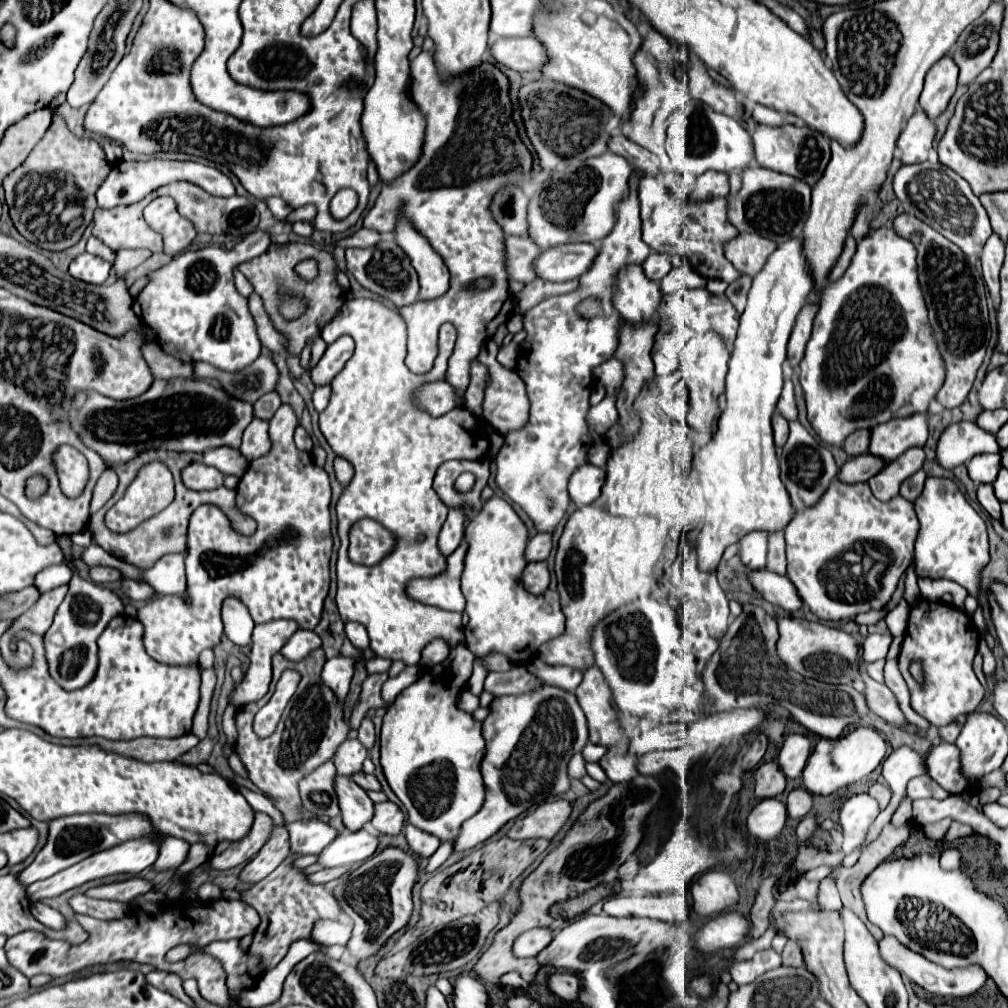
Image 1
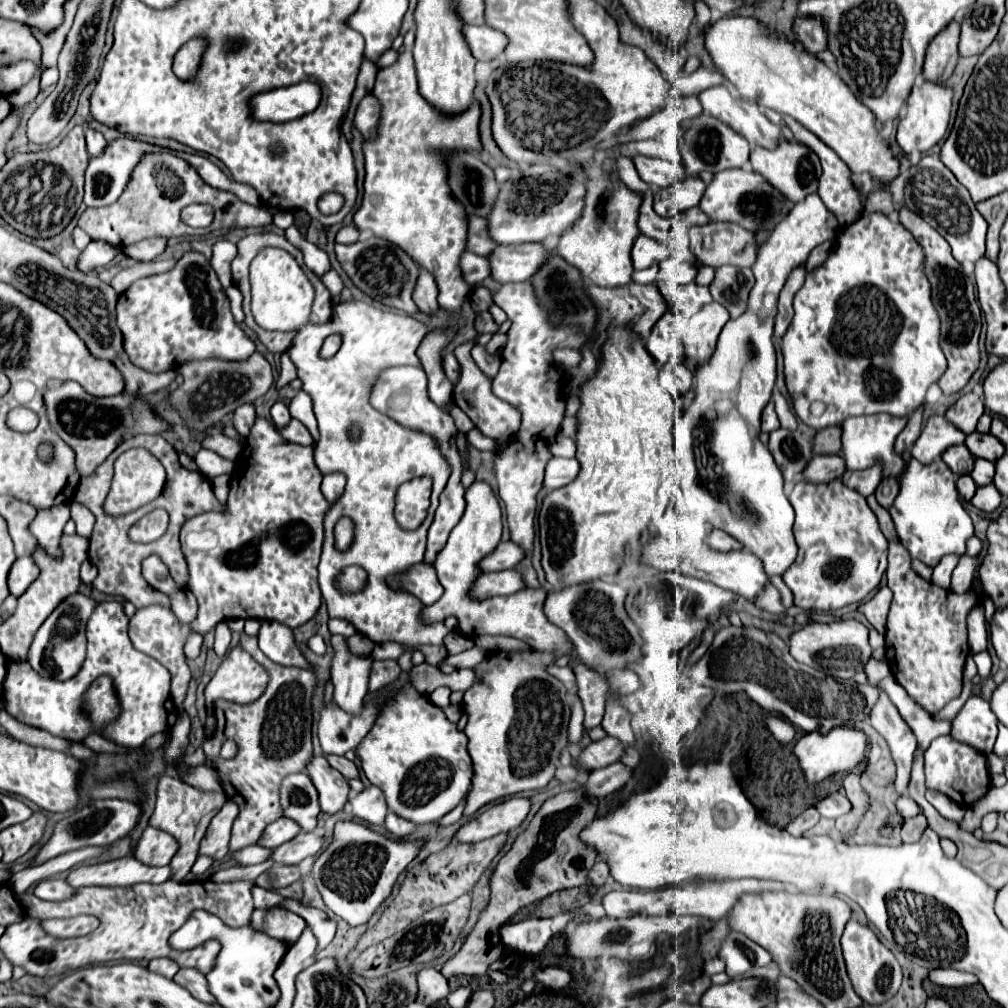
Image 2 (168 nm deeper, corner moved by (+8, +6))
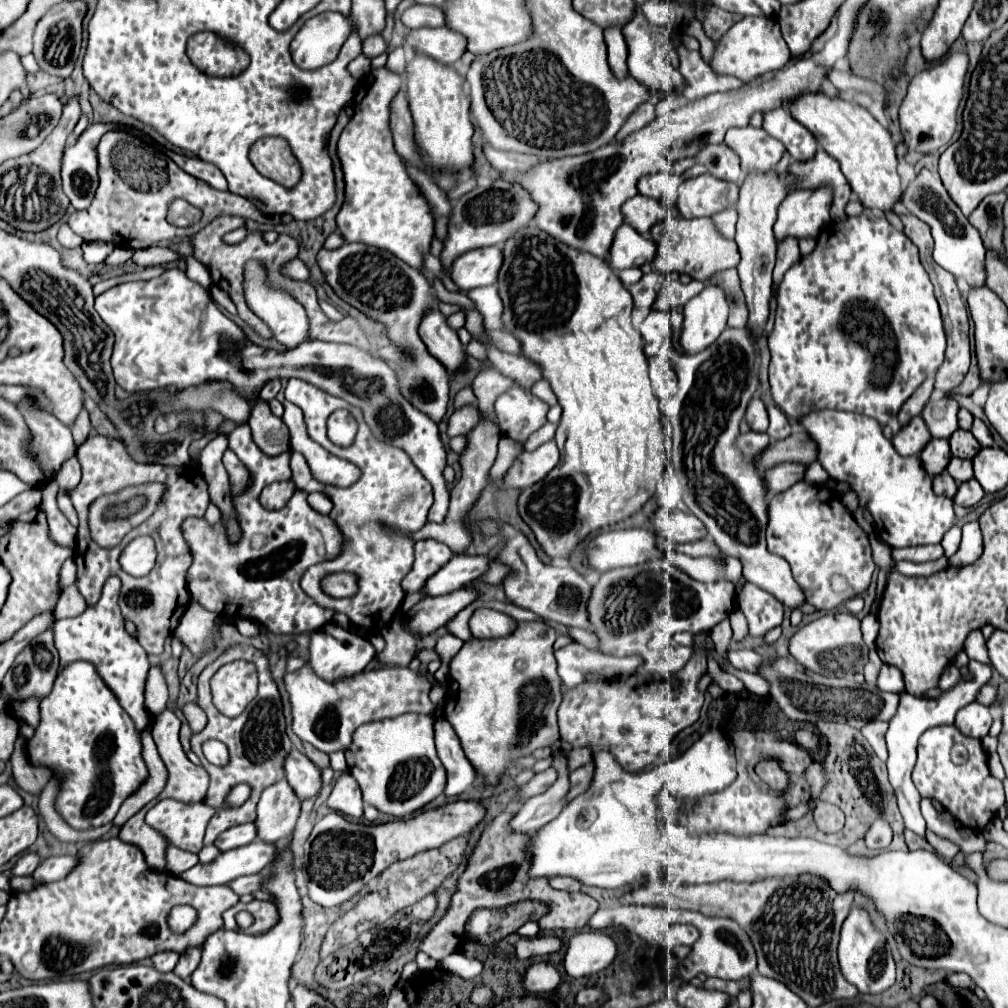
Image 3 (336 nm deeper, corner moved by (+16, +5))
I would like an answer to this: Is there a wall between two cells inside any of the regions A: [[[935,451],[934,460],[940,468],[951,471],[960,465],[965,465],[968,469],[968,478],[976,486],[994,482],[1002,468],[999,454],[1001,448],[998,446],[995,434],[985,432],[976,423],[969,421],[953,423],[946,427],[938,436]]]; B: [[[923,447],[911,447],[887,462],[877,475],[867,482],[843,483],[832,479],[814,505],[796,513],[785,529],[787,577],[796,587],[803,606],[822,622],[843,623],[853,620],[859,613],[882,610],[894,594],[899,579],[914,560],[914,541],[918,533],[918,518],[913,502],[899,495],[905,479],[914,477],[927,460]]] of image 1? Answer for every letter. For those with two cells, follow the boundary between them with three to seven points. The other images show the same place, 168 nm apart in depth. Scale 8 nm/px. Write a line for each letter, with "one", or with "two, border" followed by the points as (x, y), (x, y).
A: two, border (998, 454), (981, 452), (964, 464)
B: two, border (867, 482), (866, 484), (871, 492), (880, 500), (885, 501), (895, 494), (898, 495)

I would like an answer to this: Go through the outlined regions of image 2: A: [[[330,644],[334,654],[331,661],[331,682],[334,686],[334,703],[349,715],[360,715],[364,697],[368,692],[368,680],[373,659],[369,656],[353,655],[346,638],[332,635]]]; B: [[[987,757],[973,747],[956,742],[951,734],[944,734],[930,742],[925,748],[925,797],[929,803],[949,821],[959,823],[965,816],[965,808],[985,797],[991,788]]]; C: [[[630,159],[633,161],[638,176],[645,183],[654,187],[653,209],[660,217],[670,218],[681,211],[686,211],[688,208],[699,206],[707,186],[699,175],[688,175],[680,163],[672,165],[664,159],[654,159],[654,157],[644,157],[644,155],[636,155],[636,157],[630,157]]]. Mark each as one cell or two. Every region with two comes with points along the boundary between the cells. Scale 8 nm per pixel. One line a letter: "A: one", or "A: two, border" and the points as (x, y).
A: one
B: two, border (927, 789), (933, 788), (947, 795), (964, 808)
C: two, border (688, 175), (677, 182), (655, 190)

